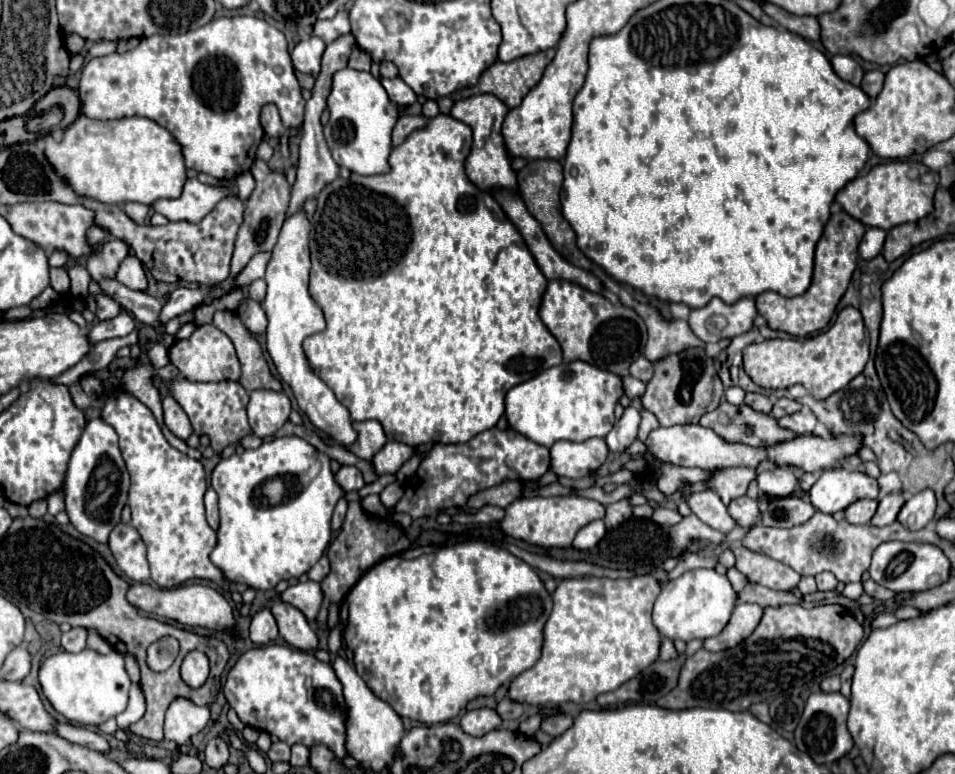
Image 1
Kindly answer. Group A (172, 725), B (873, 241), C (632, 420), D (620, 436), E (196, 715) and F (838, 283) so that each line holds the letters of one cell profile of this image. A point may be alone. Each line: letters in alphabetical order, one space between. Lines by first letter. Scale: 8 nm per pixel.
A E
B
C D
F

